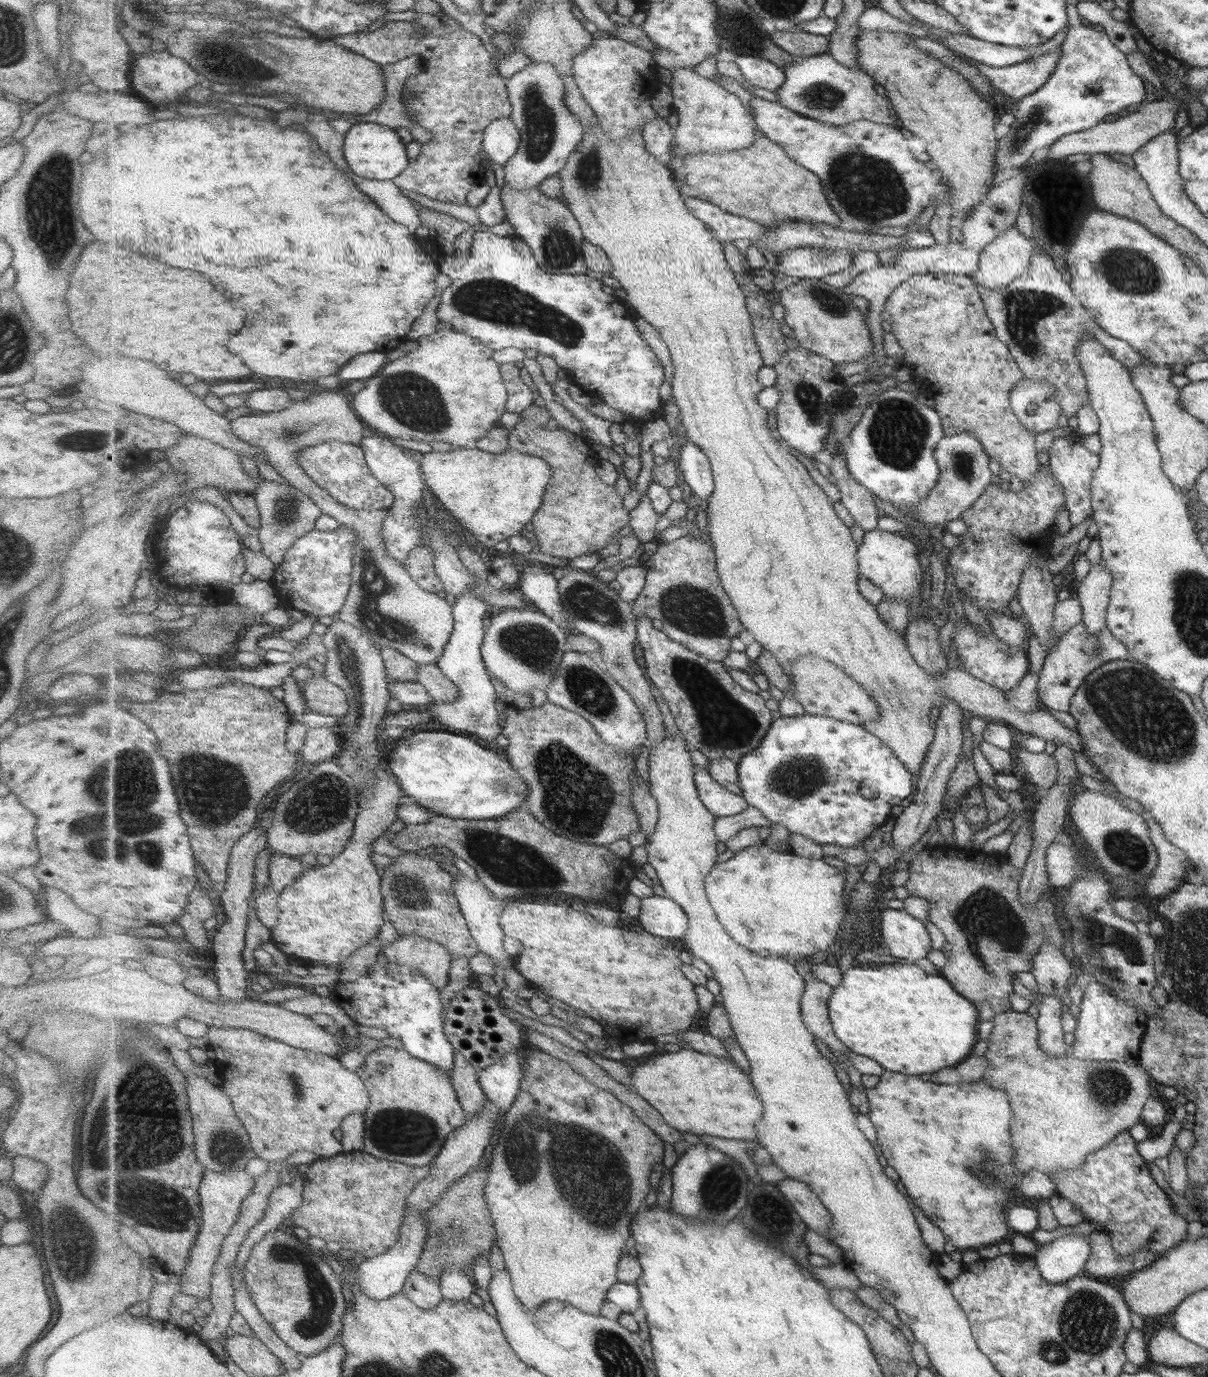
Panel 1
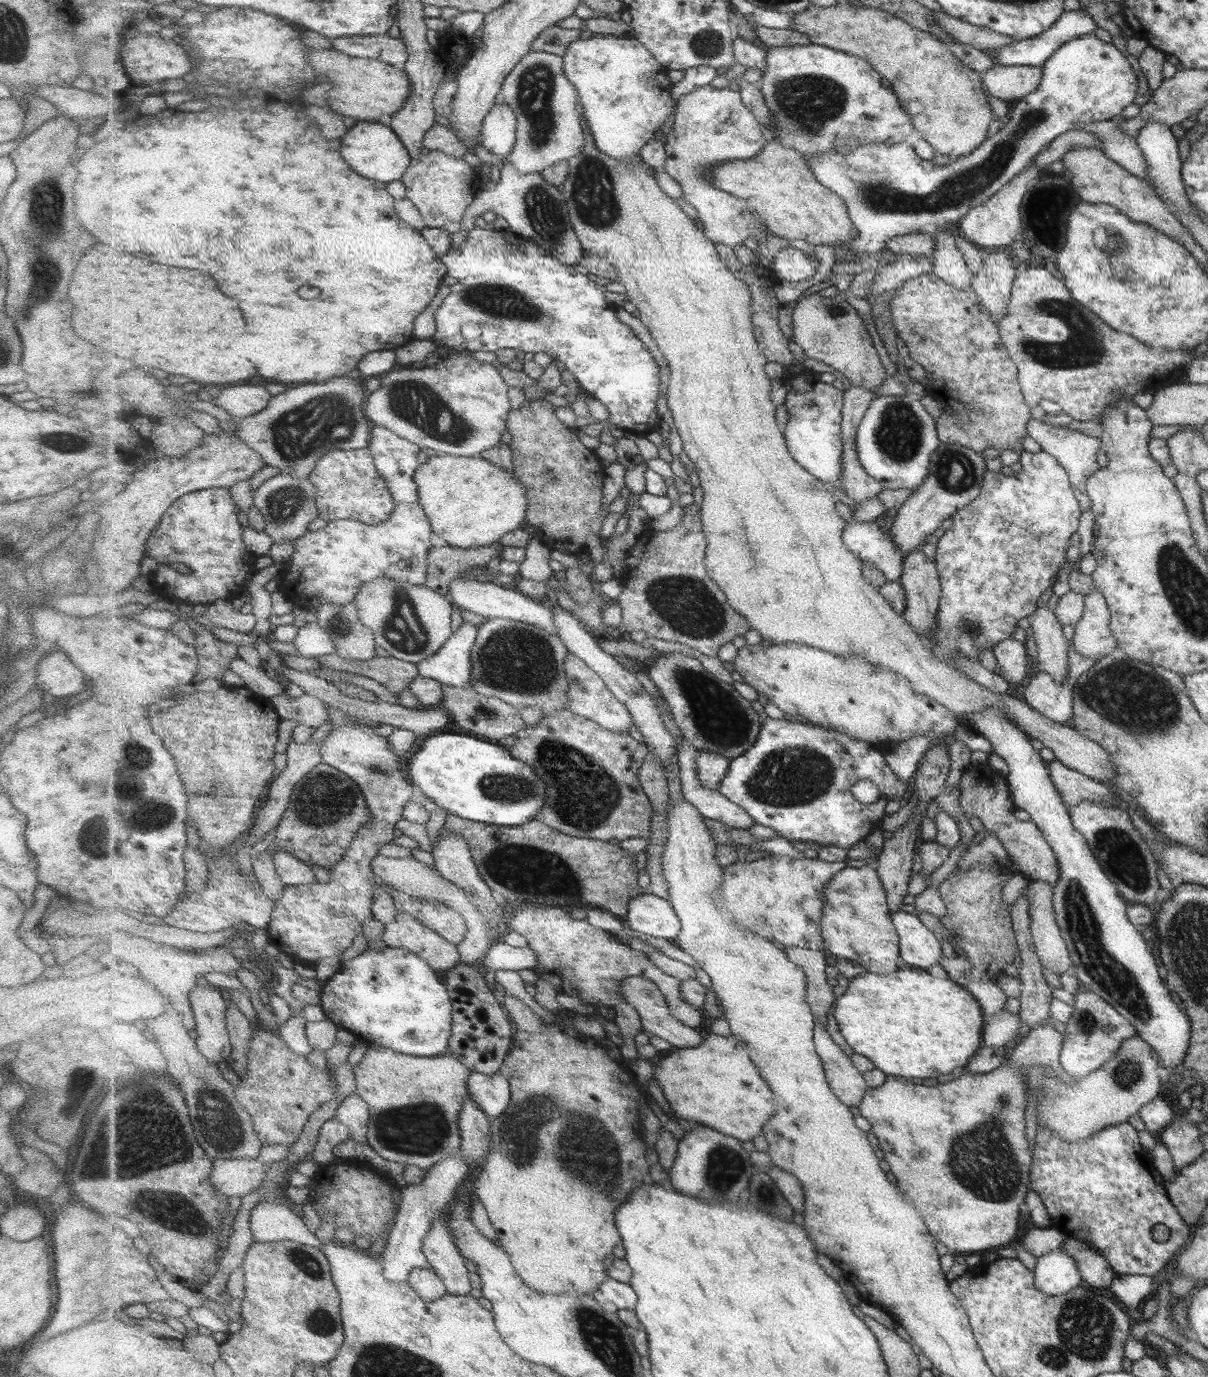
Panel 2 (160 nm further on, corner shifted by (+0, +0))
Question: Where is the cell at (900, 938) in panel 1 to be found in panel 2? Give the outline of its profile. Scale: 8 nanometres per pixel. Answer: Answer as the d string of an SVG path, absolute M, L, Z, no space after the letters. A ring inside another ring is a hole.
M899 911L894 912L893 916L895 926L898 928L900 936L900 950L902 952L902 963L904 964L904 967L900 968L893 974L885 975L866 971L851 979L845 993L837 999L837 1002L834 1005L834 1016L837 1020L839 1031L845 1038L848 1046L850 1046L855 1053L862 1054L869 1058L869 1060L872 1060L875 1063L875 1066L885 1072L885 1074L903 1076L913 1081L921 1078L937 1078L939 1074L949 1074L949 1072L951 1072L953 1068L957 1068L957 1066L965 1067L967 1060L970 1060L970 1058L974 1056L976 1053L975 1050L977 1050L979 1044L981 1044L981 1028L984 1028L983 1016L981 1016L981 1010L979 1010L977 1001L974 998L971 998L963 988L959 988L957 984L953 984L953 981L950 979L933 978L933 976L929 976L929 973L923 972L922 968L929 968L929 966L937 964L939 958L941 958L941 948L939 948L939 942L935 940L935 936L933 936L927 928L921 926L921 922L913 916L913 913Z

